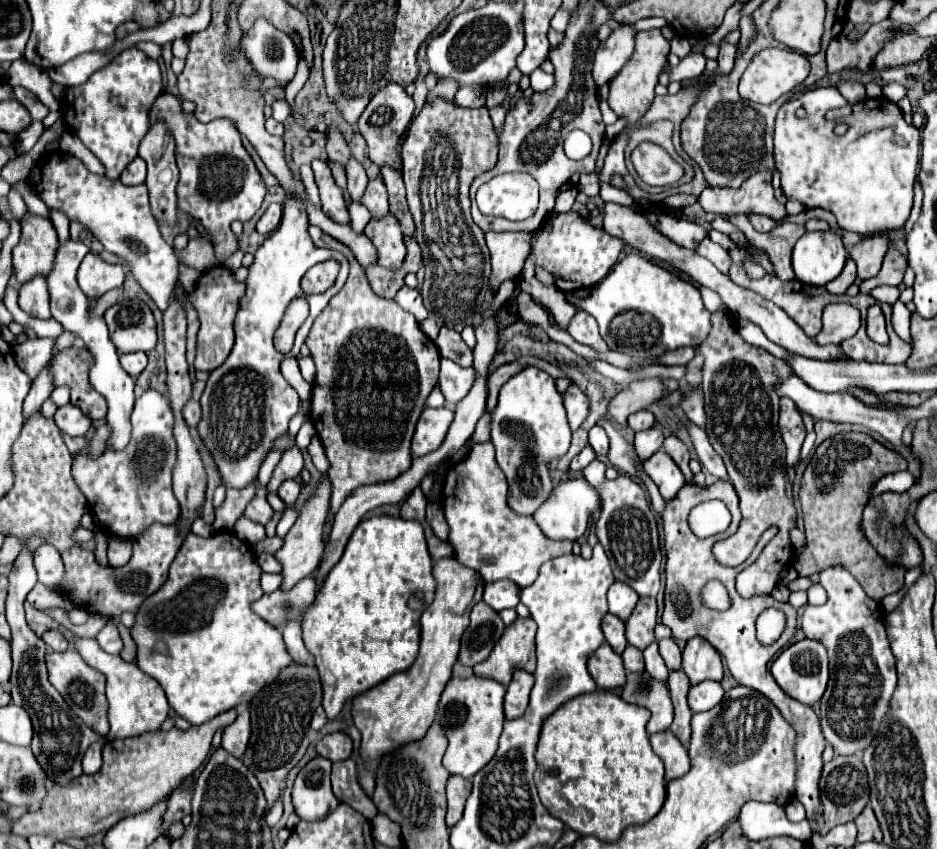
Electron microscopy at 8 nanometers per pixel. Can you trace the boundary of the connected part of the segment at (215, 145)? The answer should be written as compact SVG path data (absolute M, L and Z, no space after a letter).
M163 93L151 109L151 123L163 119L177 141L177 167L181 179L177 185L179 209L189 213L201 223L213 237L217 259L223 263L233 251L237 251L237 237L231 231L231 223L249 221L263 203L265 185L259 171L241 145L241 135L227 119L201 123L193 113L181 111L181 101L169 93Z

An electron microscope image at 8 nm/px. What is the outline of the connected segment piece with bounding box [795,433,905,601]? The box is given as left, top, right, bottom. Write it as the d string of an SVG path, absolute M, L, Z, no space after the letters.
M839 433L817 447L805 469L799 493L807 535L807 547L795 561L795 569L801 577L821 573L831 565L843 565L855 575L865 593L877 601L903 587L905 569L885 565L859 529L871 485L889 473L903 471L903 461L899 453L883 447L865 433Z

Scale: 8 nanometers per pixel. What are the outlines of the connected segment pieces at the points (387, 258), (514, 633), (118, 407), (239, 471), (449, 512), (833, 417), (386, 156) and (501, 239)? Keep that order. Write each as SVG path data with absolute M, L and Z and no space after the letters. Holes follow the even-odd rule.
M385 215L381 219L371 219L365 227L365 235L377 247L377 265L387 269L401 269L405 261L405 245L401 235L401 225L393 215Z
M517 617L505 627L505 635L495 643L489 659L473 667L475 675L495 679L503 685L511 681L515 669L535 671L535 633L537 623L531 617Z
M67 239L65 243L59 245L57 255L55 255L55 263L51 273L47 275L47 285L49 285L49 295L51 295L51 317L57 319L67 331L75 333L77 337L81 337L89 349L89 353L93 355L93 365L89 369L89 383L95 391L99 391L105 401L107 401L107 425L111 427L111 437L107 443L113 443L115 449L121 449L129 443L129 433L131 433L131 423L129 423L129 415L133 411L133 379L123 371L123 367L119 365L119 355L117 355L117 347L113 345L113 341L109 339L109 331L107 325L103 321L103 317L93 317L91 315L91 305L87 295L79 289L77 285L77 269L83 261L83 257L89 253L89 247Z
M287 197L279 229L273 231L255 251L255 259L249 267L249 275L245 279L247 291L239 303L239 311L235 317L235 345L225 363L209 375L207 387L201 395L203 415L197 425L197 433L215 461L223 485L231 489L243 489L251 485L257 479L259 467L265 461L271 447L275 445L275 441L287 433L287 423L299 411L301 401L297 391L281 375L279 365L285 357L299 355L299 347L305 343L315 317L327 307L329 299L345 285L349 275L349 261L345 259L345 255L333 249L315 247L309 239L307 227L309 223L303 205L297 199ZM325 259L339 261L339 277L331 291L307 297L301 291L299 281L309 267ZM297 297L305 297L309 301L311 313L307 321L299 327L293 349L287 355L283 355L273 347L273 335L283 319L287 305Z
M491 443L473 445L469 455L447 473L445 487L443 487L443 511L445 511L445 519L449 523L449 529L451 529L449 543L455 549L455 559L461 565L481 573L481 577L487 583L509 579L519 587L527 587L537 579L539 567L545 561L567 555L567 553L571 553L571 547L573 547L571 541L547 539L541 533L541 529L537 527L537 521L533 519L533 515L517 515L507 505L507 479L495 461L495 449Z
M789 375L785 379L779 379L773 389L777 391L779 397L789 397L795 401L795 405L799 407L801 413L811 415L813 419L827 419L827 421L835 421L835 423L857 423L863 425L875 433L879 433L881 437L885 437L887 441L891 441L895 447L901 445L901 423L911 423L915 421L919 415L917 407L885 407L885 405L867 405L861 403L857 397L853 397L851 393L819 393L815 389L811 389L807 383L803 383L797 375Z
M387 83L381 91L377 91L377 95L373 95L367 109L361 113L361 117L357 121L359 133L367 141L369 157L371 157L373 163L377 163L379 167L385 165L385 163L395 165L395 167L401 165L401 157L399 157L399 151L397 151L397 141L399 141L401 133L407 129L407 125L413 117L413 111L415 111L413 99L397 83Z
M485 233L491 251L491 285L497 289L505 279L517 279L527 255L531 253L529 241L535 233Z

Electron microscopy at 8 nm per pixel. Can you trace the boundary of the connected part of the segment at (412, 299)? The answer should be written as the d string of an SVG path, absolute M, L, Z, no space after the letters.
M404 285L401 291L395 296L395 301L397 301L397 305L401 305L405 311L413 313L417 321L425 321L427 315L429 315L429 311L427 311L425 305L423 305L421 293L419 293L417 289L412 289Z

